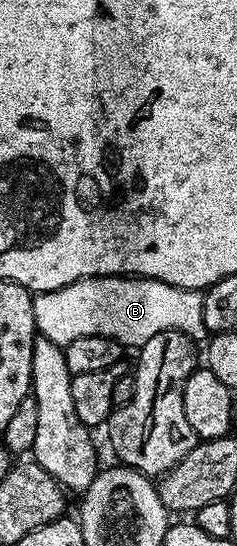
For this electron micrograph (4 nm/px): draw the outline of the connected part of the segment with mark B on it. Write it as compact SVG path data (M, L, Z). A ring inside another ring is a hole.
M88 276L84 280L74 282L70 286L62 286L53 292L33 295L32 305L37 333L61 346L67 346L78 338L105 336L117 340L125 349L138 350L143 344L150 342L154 334L162 334L162 330L178 330L193 342L207 341L210 336L204 321L203 291L180 288L176 284L167 284L161 280L147 280L144 276Z

